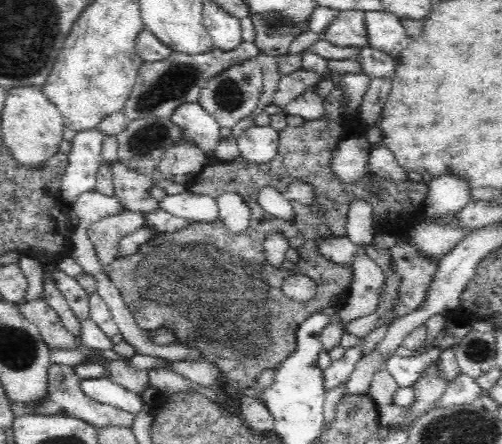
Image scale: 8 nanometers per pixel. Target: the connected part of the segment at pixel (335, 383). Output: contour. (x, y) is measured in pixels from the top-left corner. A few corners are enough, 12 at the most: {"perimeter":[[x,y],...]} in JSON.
{"perimeter":[[363,339],[322,371],[325,394],[349,381]]}

